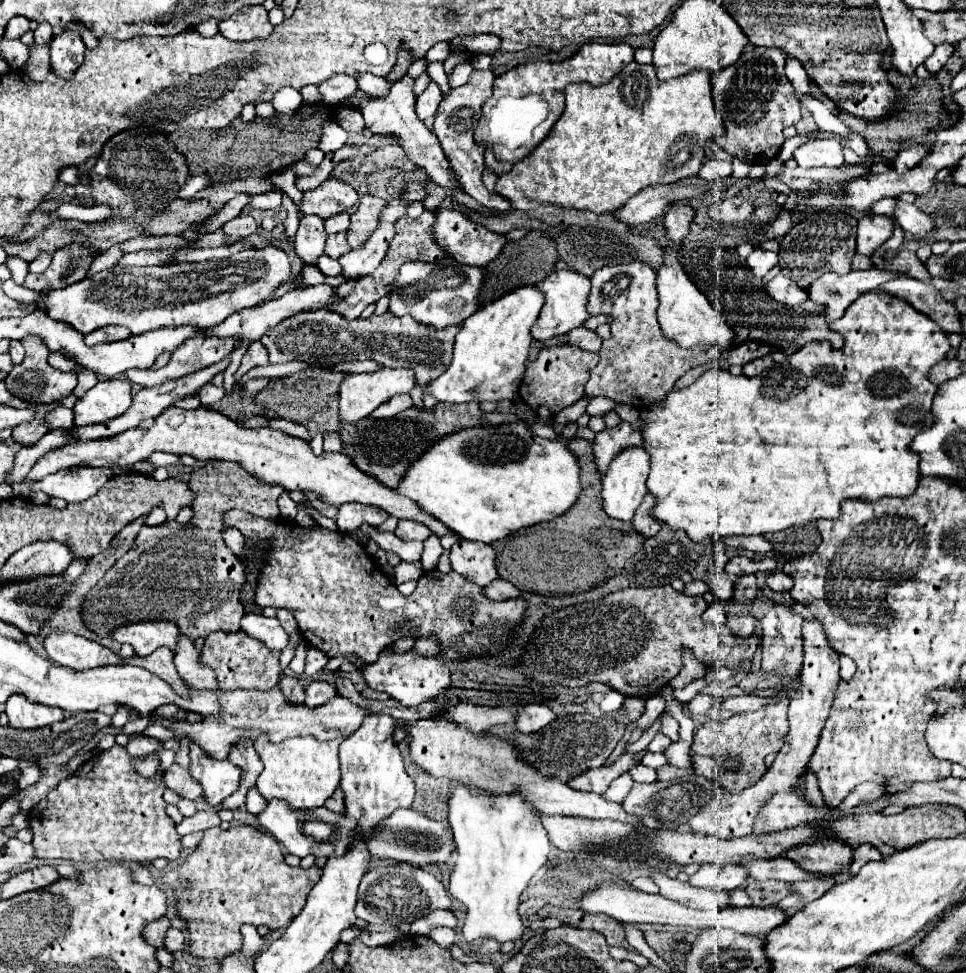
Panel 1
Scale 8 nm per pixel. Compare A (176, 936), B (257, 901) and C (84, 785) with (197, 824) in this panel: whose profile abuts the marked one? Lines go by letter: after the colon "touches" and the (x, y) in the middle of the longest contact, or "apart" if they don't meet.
A: apart
B: touches (211, 827)
C: touches (177, 830)

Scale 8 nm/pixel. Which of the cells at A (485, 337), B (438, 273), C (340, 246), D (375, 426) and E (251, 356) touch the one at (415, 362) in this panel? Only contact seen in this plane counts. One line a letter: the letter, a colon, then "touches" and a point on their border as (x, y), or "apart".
A: touches (450, 361)
B: touches (420, 321)
C: apart
D: apart
E: touches (266, 350)

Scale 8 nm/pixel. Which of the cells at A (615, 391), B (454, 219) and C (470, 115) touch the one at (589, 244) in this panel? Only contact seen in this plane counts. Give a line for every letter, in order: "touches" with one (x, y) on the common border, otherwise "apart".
A: touches (624, 264)
B: touches (476, 221)
C: touches (500, 215)

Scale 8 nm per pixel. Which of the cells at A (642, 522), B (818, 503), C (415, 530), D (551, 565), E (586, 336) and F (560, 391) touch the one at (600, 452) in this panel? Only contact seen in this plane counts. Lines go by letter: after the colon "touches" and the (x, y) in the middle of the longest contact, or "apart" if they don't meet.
A: apart
B: touches (641, 432)
C: apart
D: touches (594, 461)
E: apart
F: apart

